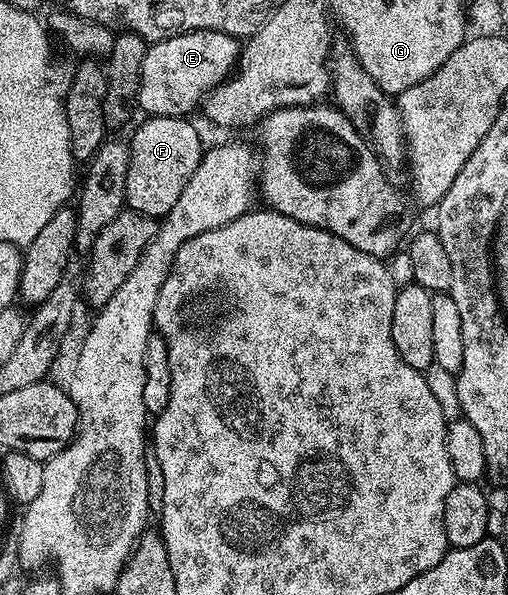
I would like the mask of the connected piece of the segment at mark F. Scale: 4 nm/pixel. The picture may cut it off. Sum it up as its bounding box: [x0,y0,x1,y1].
[125,117,203,219]

